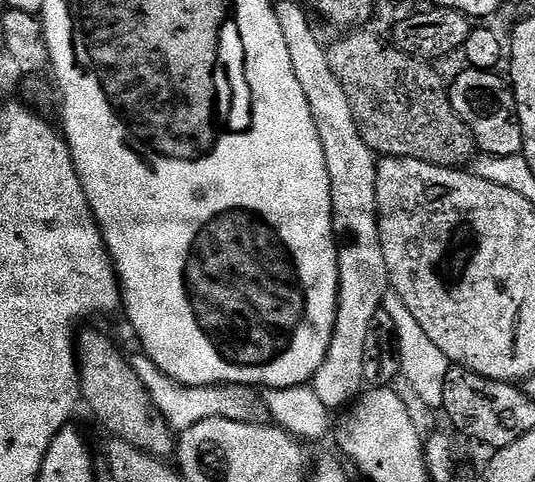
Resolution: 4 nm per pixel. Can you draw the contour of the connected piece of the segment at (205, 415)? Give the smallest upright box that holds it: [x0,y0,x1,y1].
[130,353,268,433]

